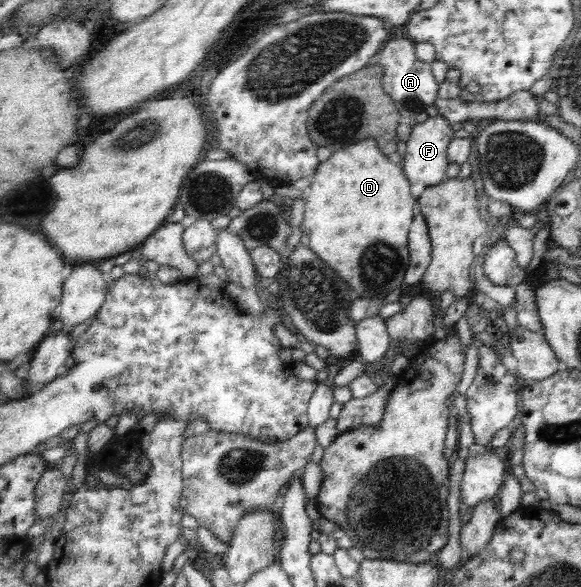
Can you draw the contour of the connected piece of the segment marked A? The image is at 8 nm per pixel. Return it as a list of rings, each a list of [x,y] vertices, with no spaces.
[[[394,36],[386,42],[386,46],[376,54],[376,57],[372,58],[369,64],[370,66],[379,64],[385,69],[384,87],[388,95],[392,95],[392,99],[396,101],[405,121],[426,113],[430,105],[435,105],[437,93],[441,88],[433,64],[422,61],[418,57],[416,47],[417,42],[414,39]]]

